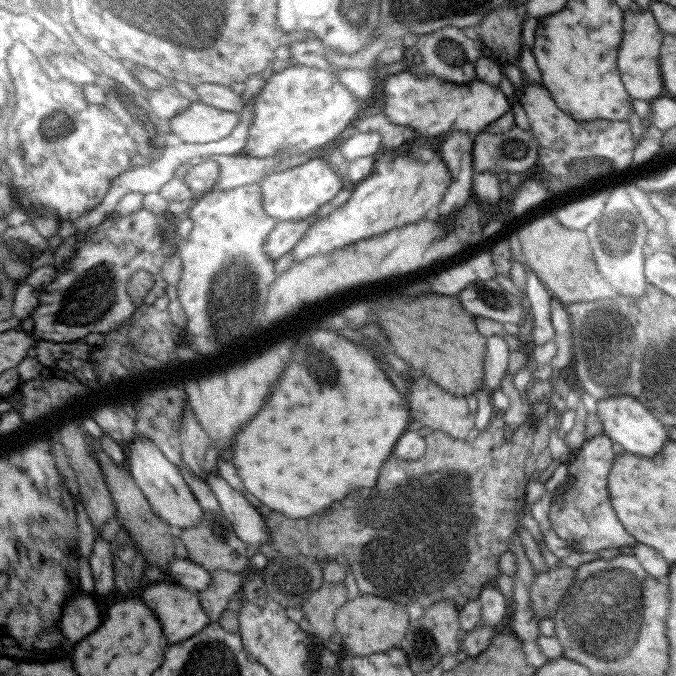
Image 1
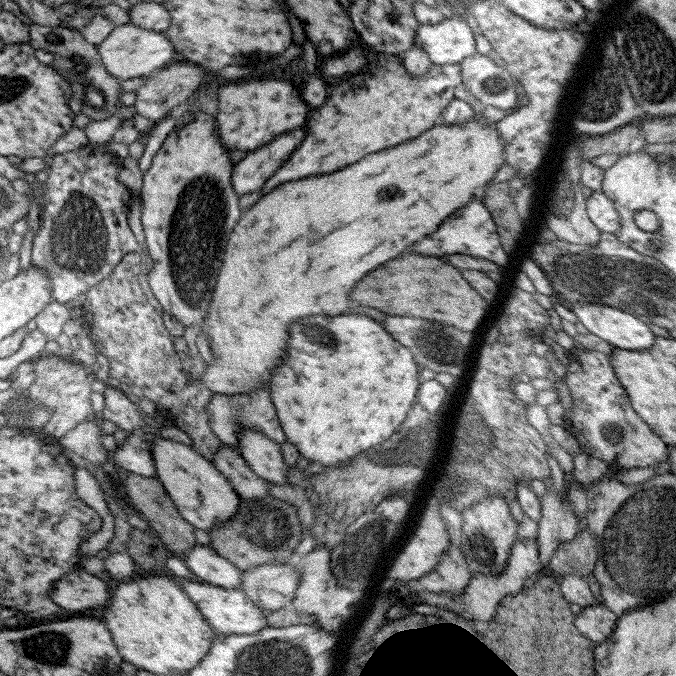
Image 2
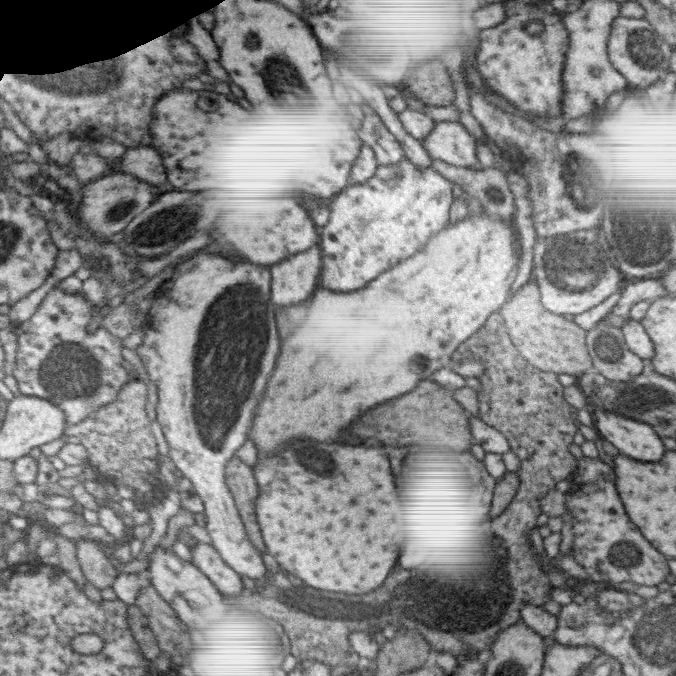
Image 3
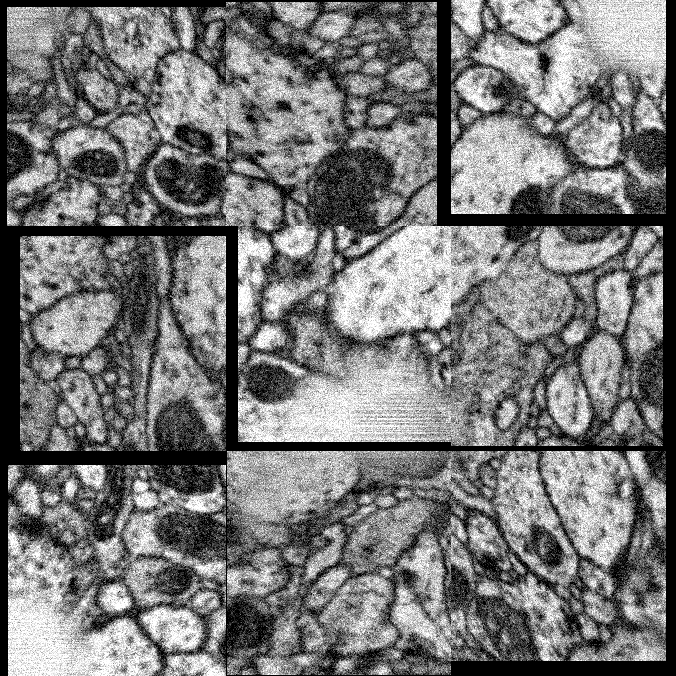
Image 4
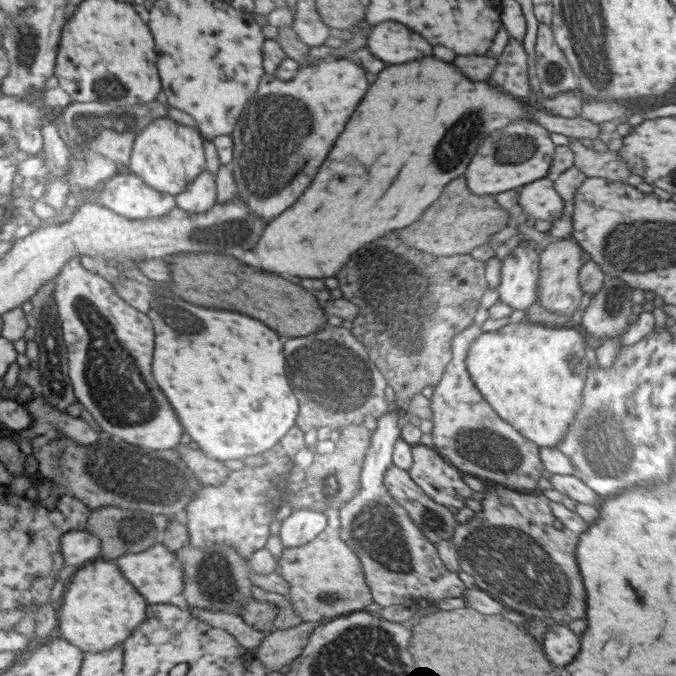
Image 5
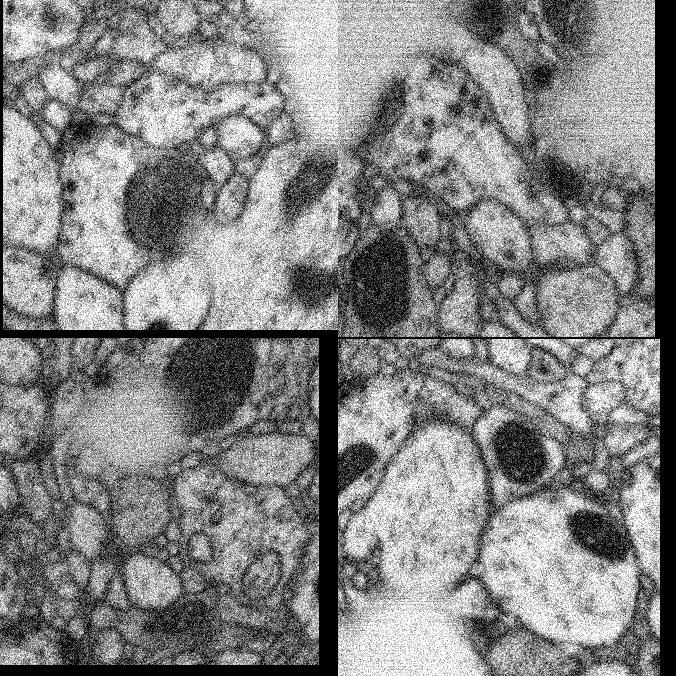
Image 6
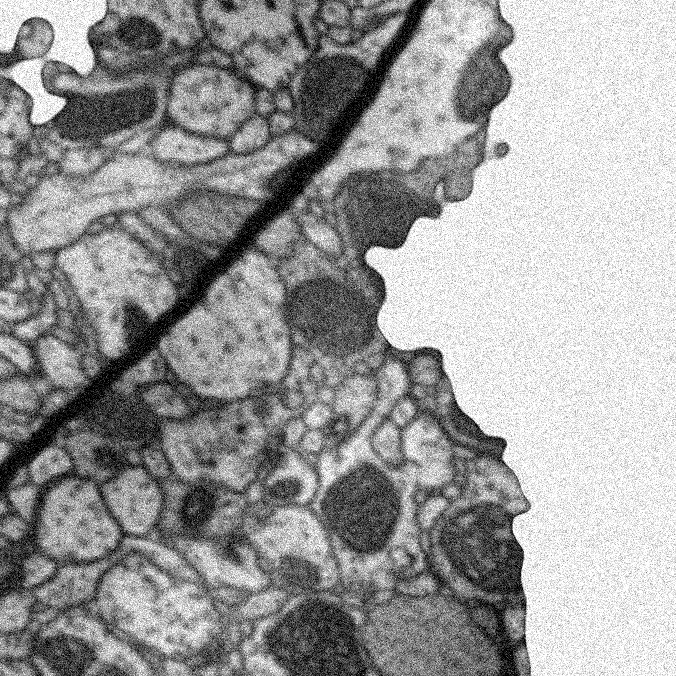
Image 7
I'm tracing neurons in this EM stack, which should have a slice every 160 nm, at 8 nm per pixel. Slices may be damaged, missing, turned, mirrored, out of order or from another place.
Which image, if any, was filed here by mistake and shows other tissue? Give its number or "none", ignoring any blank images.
6

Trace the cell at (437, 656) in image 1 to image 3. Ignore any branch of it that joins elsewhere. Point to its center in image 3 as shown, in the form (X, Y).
(517, 657)

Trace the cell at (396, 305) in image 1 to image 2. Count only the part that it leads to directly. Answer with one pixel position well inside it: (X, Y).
(417, 286)

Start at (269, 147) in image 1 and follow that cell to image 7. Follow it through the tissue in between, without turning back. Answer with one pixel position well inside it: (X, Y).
(142, 2)

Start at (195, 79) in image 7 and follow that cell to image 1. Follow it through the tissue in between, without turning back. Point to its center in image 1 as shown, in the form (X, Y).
(294, 193)

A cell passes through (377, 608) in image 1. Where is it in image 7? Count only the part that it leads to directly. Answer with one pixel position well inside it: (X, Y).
(289, 537)

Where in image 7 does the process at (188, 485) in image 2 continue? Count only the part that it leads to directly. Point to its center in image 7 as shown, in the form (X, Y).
(18, 352)

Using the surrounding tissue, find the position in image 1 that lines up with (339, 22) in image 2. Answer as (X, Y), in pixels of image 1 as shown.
(392, 86)

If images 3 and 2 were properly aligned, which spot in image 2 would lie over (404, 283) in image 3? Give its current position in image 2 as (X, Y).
(397, 161)

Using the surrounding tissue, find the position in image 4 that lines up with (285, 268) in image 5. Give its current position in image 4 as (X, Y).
(385, 306)

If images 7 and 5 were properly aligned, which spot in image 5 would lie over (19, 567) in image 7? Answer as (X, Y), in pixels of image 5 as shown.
(51, 650)

